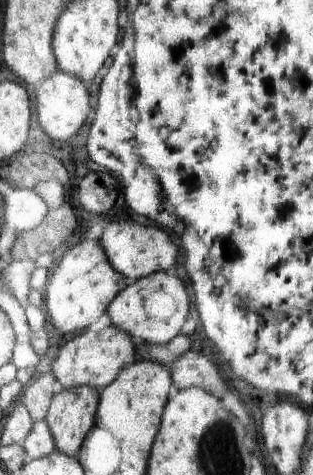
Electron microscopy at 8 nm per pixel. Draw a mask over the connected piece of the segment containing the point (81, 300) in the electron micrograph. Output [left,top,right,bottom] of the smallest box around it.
[44,238,127,334]

